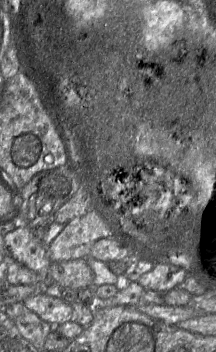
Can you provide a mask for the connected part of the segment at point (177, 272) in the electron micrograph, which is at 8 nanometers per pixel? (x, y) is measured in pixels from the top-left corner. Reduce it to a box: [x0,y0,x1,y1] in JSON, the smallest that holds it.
[138,262,189,293]

